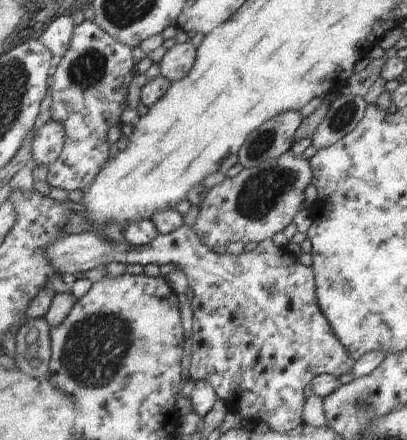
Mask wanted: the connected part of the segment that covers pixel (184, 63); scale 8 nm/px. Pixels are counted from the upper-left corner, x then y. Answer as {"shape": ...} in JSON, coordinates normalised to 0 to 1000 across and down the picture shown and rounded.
{"shape":[[[464,95],[432,98],[403,120],[388,143],[393,170],[418,189],[450,180],[474,148],[479,123],[482,111]]]}

